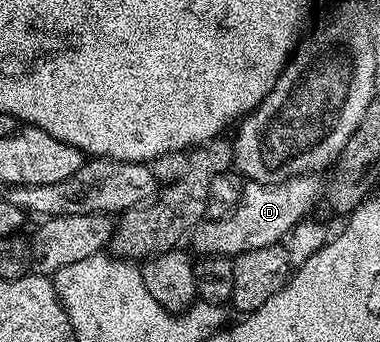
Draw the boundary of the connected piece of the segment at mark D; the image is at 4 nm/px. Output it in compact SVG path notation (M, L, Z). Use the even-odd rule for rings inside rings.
M314 173L311 175L300 175L294 179L288 179L282 183L272 183L271 185L263 185L262 183L246 182L241 190L241 200L237 207L234 208L229 215L222 219L212 219L202 222L200 226L192 232L191 240L193 239L192 250L198 256L204 257L206 255L227 255L235 256L247 253L251 249L263 249L263 245L271 245L272 243L281 243L282 240L288 236L293 227L302 222L306 218L305 215L317 203L317 198L322 198L323 183L321 187L320 174Z

